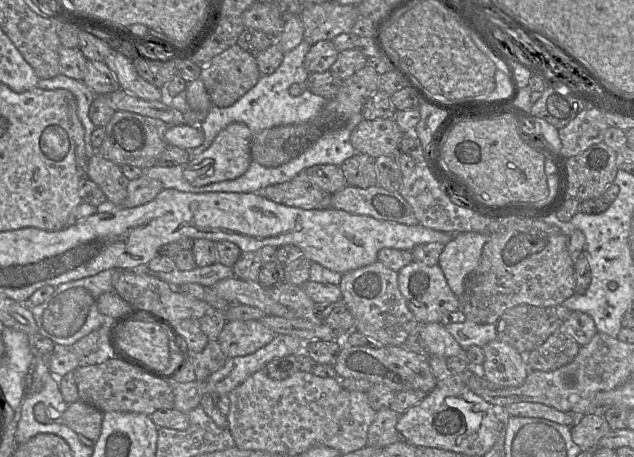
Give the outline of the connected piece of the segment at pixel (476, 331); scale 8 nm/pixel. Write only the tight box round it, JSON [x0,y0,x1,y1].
[446,320,497,351]

